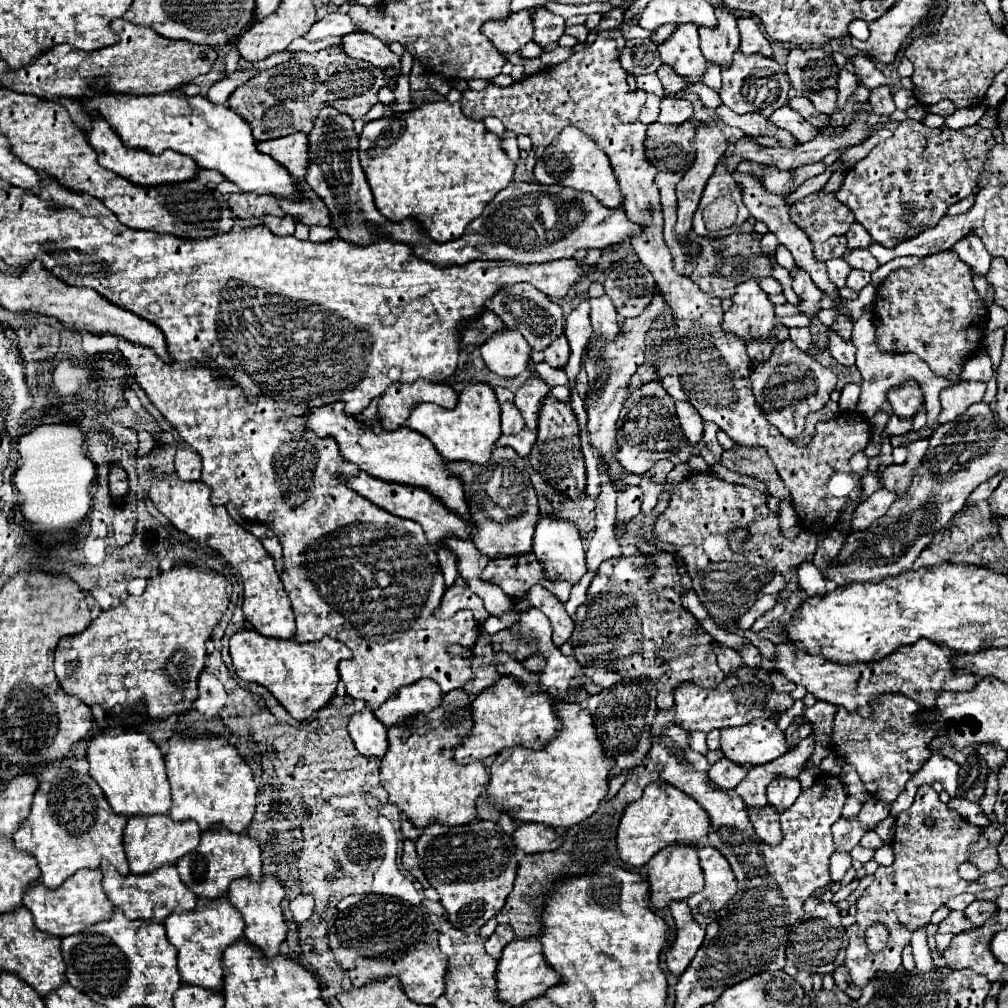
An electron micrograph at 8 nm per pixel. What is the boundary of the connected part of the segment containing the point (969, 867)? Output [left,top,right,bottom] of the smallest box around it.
[958,861,980,881]

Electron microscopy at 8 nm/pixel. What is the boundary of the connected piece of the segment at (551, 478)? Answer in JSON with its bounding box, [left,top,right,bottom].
[528,395,586,501]

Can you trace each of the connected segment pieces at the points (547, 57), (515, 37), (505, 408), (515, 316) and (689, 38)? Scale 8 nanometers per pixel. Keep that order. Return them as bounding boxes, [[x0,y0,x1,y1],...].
[[540,47,570,67],[482,11,532,53],[502,403,524,435],[486,283,564,351],[658,23,706,87]]

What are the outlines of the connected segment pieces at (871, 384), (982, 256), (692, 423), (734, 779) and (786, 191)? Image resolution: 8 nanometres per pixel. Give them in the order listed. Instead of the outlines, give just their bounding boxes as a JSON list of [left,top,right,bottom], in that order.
[[852,307,954,427],[952,235,992,275],[676,401,704,443],[712,759,748,791],[762,167,796,197]]

